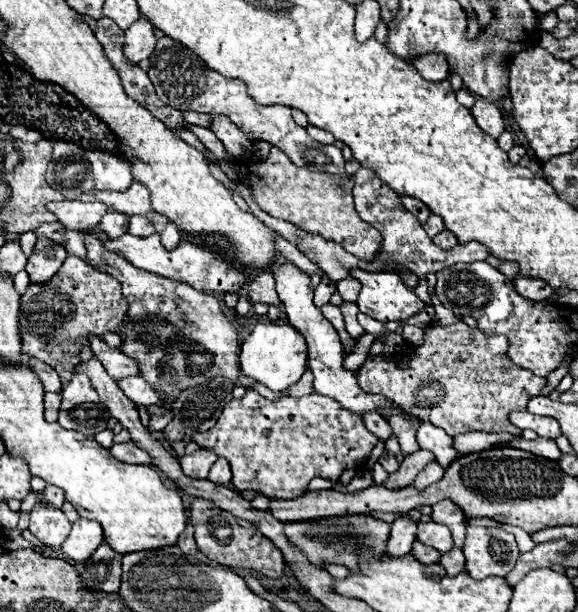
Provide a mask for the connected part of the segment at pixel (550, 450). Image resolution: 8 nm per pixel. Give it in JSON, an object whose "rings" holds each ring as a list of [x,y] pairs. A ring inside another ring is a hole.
{"rings":[[[510,439],[506,443],[508,447],[516,447],[516,449],[522,449],[522,451],[530,451],[534,455],[540,455],[540,457],[546,457],[546,459],[552,459],[552,461],[558,461],[562,451],[556,447],[554,441],[550,439],[534,439],[534,441],[528,441],[528,439]]]}

